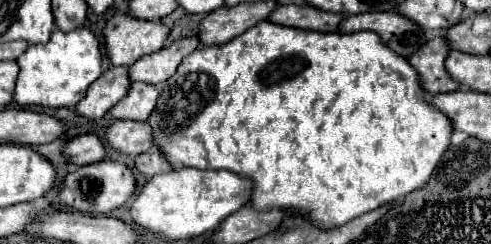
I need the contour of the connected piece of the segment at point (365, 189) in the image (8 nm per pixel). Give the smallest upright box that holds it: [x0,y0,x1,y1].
[149,21,453,227]

